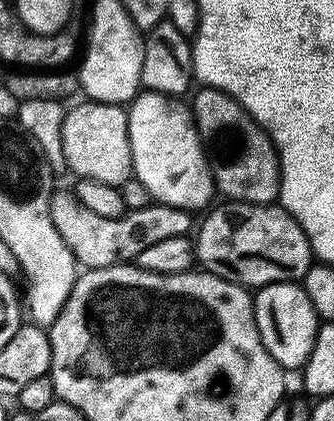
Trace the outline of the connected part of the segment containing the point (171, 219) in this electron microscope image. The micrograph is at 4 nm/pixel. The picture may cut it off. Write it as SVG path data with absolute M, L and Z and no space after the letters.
M54 191L49 199L49 213L55 230L59 230L59 238L67 242L67 250L71 250L78 265L85 270L136 261L137 255L147 250L147 246L155 246L155 242L163 242L163 238L184 236L190 231L189 227L194 227L189 217L192 215L186 209L160 202L150 202L143 210L126 211L119 218L103 218L80 204L72 191Z

